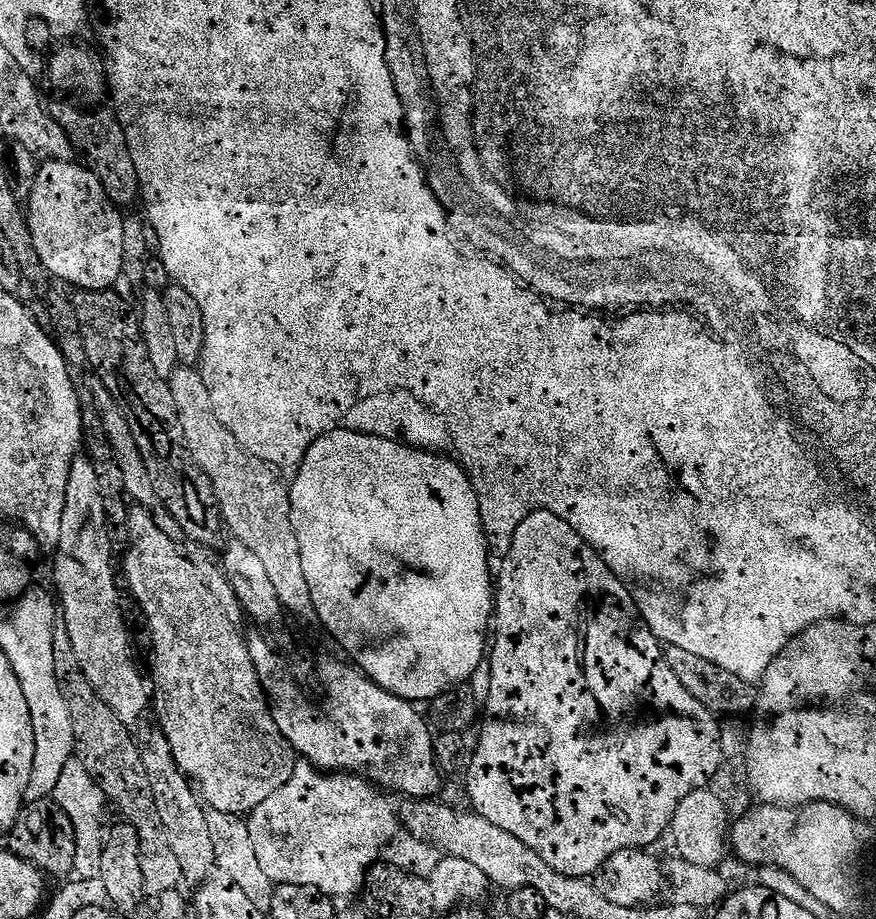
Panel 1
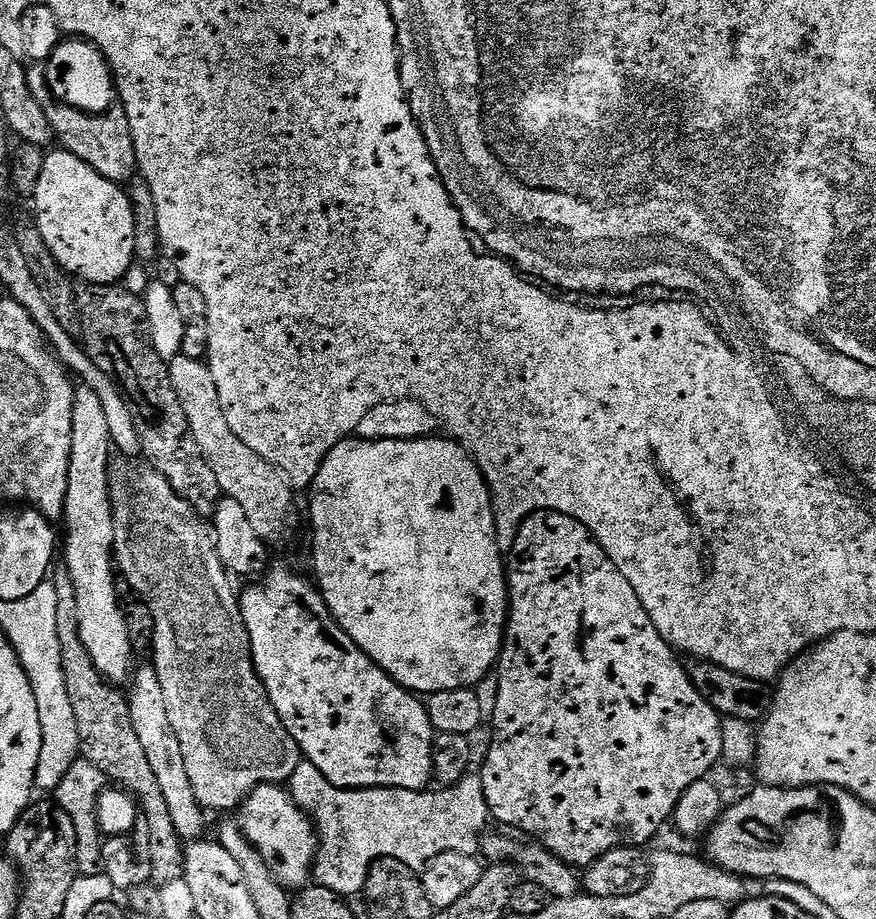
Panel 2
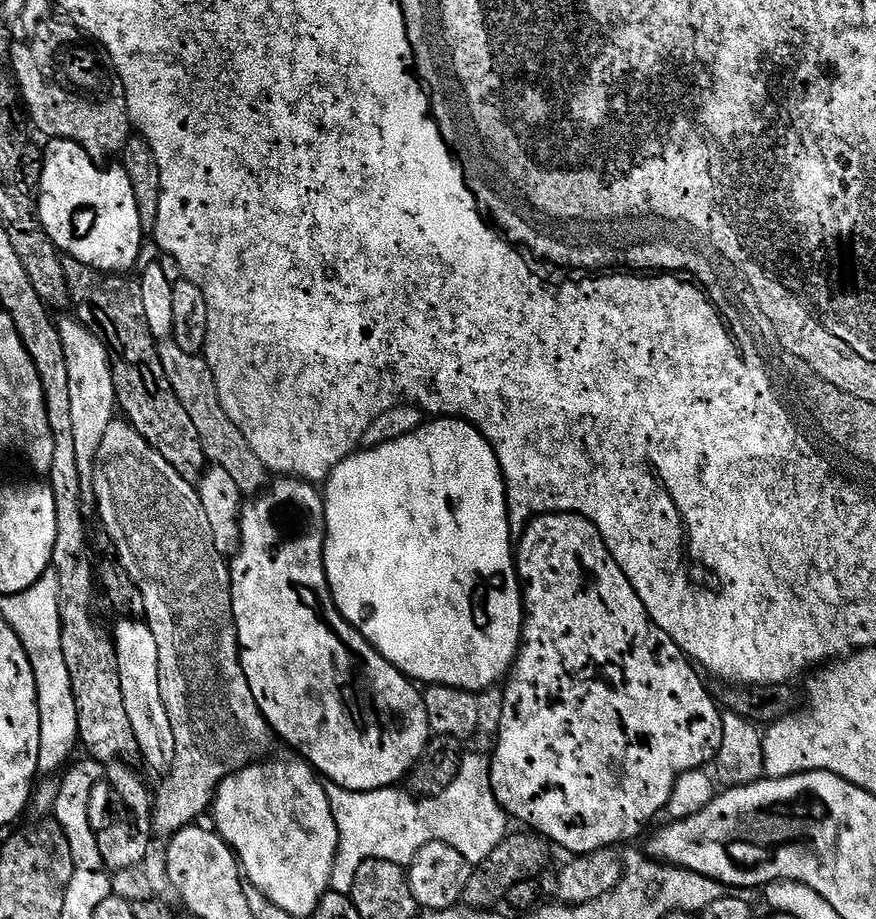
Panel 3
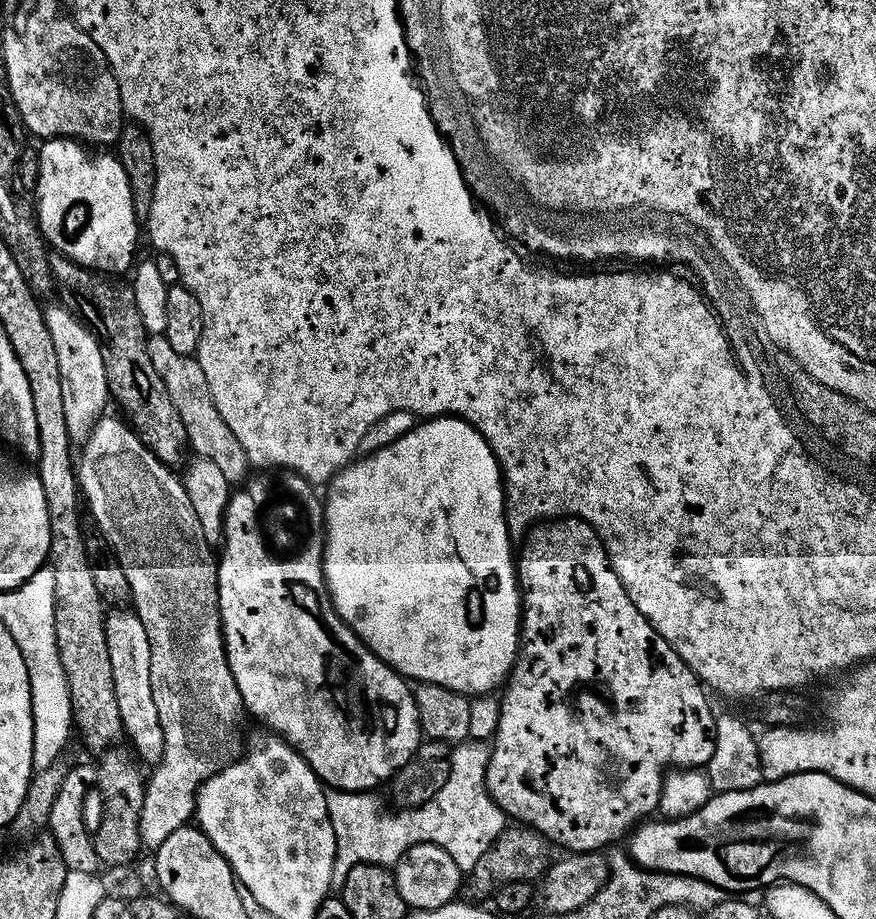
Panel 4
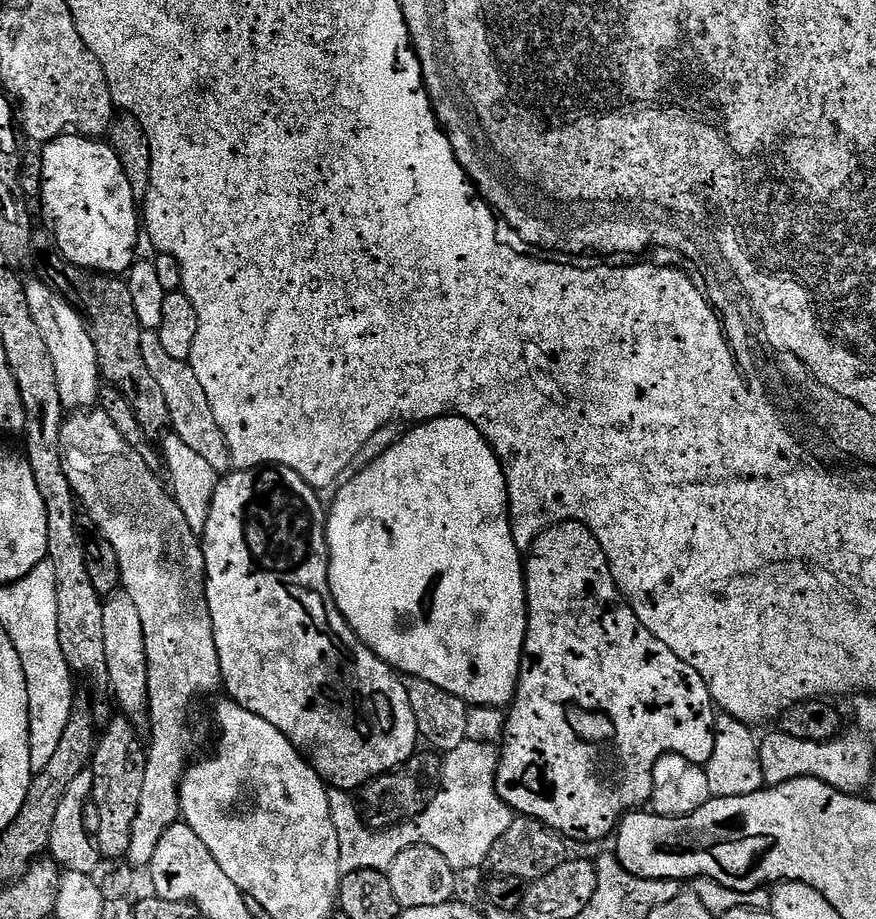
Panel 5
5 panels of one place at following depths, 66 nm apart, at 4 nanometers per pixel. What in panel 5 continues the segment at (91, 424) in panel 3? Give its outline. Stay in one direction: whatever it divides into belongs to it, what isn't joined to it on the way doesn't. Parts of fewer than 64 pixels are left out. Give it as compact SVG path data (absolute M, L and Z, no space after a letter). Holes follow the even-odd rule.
M28 280L24 286L26 302L30 314L38 324L50 355L54 360L55 377L58 380L58 393L65 409L84 410L95 405L96 395L100 392L102 377L100 363L94 350L94 342L90 338L88 328L79 312L52 287L51 283L40 280Z

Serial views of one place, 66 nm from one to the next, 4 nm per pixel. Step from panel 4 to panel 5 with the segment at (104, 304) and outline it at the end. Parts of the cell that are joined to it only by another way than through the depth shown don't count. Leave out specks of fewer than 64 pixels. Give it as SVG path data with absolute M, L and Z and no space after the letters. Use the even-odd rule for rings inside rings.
M60 254L54 256L50 283L83 318L94 342L101 377L107 383L109 380L128 399L129 406L136 411L137 422L146 431L163 433L170 424L166 397L162 395L162 386L158 386L154 374L150 374L146 358L142 358L142 329L138 314L134 314L134 302L130 299L127 283L119 275L80 268Z

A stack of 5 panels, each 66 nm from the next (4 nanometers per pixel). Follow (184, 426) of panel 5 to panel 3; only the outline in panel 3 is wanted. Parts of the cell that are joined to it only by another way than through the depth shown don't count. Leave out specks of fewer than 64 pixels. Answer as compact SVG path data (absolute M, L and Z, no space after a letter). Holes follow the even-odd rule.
M164 342L159 345L160 361L166 370L166 378L174 390L174 394L180 397L184 403L186 414L194 422L196 437L200 440L200 448L204 451L205 457L215 467L226 470L230 474L230 456L232 456L232 440L236 440L240 433L238 426L224 413L224 407L220 401L214 398L214 385L212 383L212 371L207 359L194 358L186 354L175 342Z

